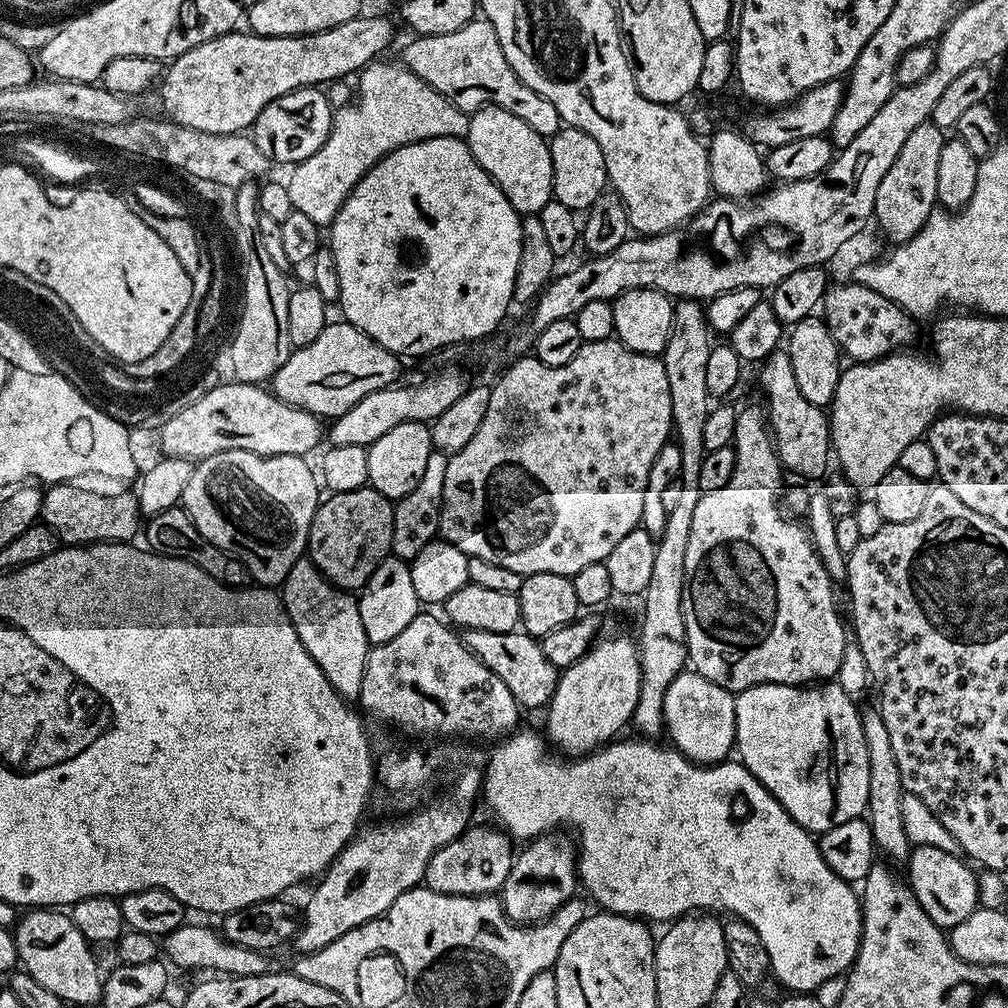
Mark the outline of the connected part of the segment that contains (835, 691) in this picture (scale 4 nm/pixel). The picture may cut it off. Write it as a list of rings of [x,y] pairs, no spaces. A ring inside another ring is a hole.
[[[836,682],[815,686],[759,684],[735,693],[736,746],[739,763],[749,768],[762,786],[808,832],[823,834],[842,822],[865,815],[870,794],[870,758],[862,734],[860,708]]]

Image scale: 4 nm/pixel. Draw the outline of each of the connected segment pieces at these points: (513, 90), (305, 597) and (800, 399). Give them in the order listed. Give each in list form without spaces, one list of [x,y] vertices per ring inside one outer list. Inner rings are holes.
[[[471,20],[462,26],[462,30],[454,30],[454,34],[417,35],[412,39],[416,40],[410,41],[404,48],[404,67],[418,74],[422,82],[438,90],[438,94],[446,97],[458,110],[469,114],[489,106],[510,110],[510,114],[522,118],[526,126],[540,136],[551,138],[560,133],[562,121],[558,110],[554,110],[542,94],[530,90],[530,86],[523,84],[518,74],[514,74],[510,62],[506,62],[506,54],[502,54],[498,34],[494,34],[494,26],[489,20]]]
[[[302,558],[284,580],[282,603],[294,630],[298,630],[298,638],[302,638],[302,646],[306,646],[306,654],[310,654],[310,658],[318,662],[322,674],[326,674],[326,682],[330,682],[345,700],[355,701],[362,690],[362,674],[366,670],[370,647],[366,630],[362,630],[359,599],[336,587],[311,560]]]
[[[786,350],[771,352],[759,365],[760,388],[764,391],[763,403],[766,405],[766,419],[772,433],[772,443],[776,445],[776,453],[781,468],[796,476],[805,476],[808,480],[816,480],[830,464],[832,433],[830,420],[825,409],[806,402],[802,390],[798,390],[798,382],[794,379],[794,365],[790,362],[790,354]]]

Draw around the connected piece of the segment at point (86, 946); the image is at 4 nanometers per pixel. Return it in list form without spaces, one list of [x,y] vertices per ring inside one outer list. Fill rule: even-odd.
[[[36,906],[19,917],[14,925],[16,957],[23,971],[28,972],[34,982],[42,982],[46,990],[58,994],[65,1005],[101,1003],[104,995],[102,971],[92,957],[93,945],[82,938],[78,926],[74,926],[71,915],[64,910],[53,910],[48,906]]]

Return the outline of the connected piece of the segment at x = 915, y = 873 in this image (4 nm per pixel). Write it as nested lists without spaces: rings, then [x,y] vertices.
[[[915,845],[908,855],[906,883],[918,898],[922,910],[926,910],[928,917],[939,928],[950,930],[958,926],[958,922],[970,918],[978,906],[978,876],[967,866],[969,867],[960,856],[938,850],[934,846]]]

